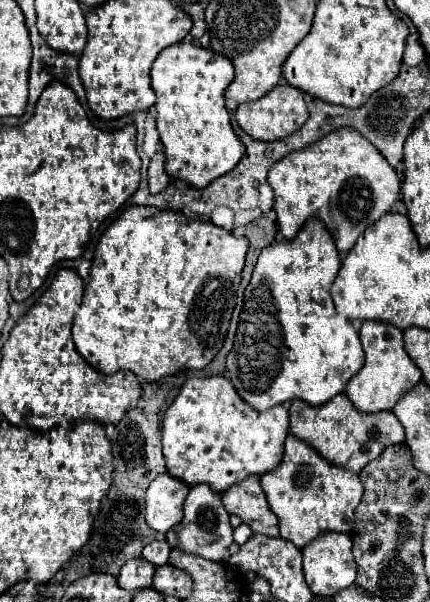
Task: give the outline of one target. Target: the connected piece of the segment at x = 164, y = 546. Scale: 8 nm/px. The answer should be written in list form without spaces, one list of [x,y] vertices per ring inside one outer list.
[[[155,540],[143,550],[143,558],[155,566],[163,566],[163,564],[167,564],[169,552],[171,552],[171,546],[165,540]]]

